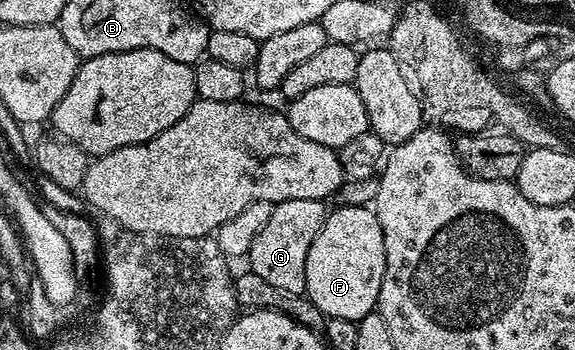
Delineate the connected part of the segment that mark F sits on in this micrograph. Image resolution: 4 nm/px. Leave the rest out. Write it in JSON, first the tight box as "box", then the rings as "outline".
{"box":[305,205,383,322],"outline":[[[343,205],[334,210],[307,251],[305,293],[326,317],[359,322],[376,310],[379,287],[383,287],[383,227],[379,227],[376,212],[364,205]]]}

